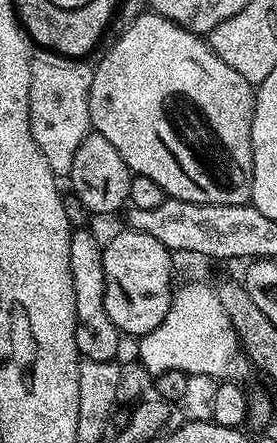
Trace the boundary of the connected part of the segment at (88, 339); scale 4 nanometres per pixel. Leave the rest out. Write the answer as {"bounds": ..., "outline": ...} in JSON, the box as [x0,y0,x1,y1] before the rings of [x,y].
{"bounds":[70,230,122,361],"outline":[[[89,230],[73,231],[70,238],[70,278],[74,282],[76,348],[84,360],[115,361],[120,352],[122,333],[110,322],[104,305],[104,244]]]}

